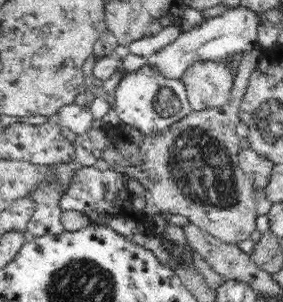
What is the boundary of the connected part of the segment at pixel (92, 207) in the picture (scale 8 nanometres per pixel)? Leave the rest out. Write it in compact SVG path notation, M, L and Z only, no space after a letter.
M82 167L80 171L76 171L74 183L68 187L68 191L61 197L59 206L62 211L80 211L92 222L99 223L100 226L107 226L114 229L118 234L131 239L138 245L144 245L158 259L170 266L170 254L168 250L162 248L162 242L156 238L154 232L149 228L150 218L146 217L143 212L138 213L132 206L133 193L127 189L124 179L120 172L115 170L100 171L95 167Z

